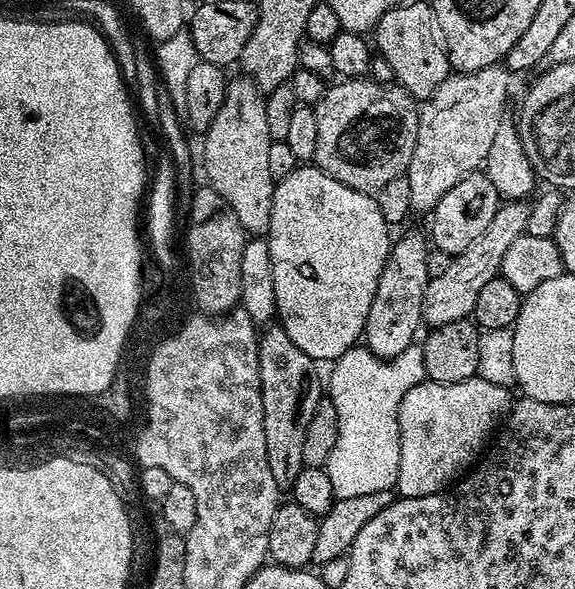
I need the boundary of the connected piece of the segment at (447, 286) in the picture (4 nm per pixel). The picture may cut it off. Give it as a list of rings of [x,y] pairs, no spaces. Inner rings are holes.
[[[509,199],[498,204],[495,219],[491,219],[491,224],[484,229],[483,235],[479,235],[479,239],[475,239],[467,251],[456,254],[443,275],[429,278],[421,312],[426,326],[436,327],[452,321],[464,321],[472,314],[475,299],[479,299],[479,290],[500,274],[503,255],[507,255],[507,250],[511,248],[511,243],[515,243],[515,239],[525,234],[528,214],[529,205],[521,199]]]

